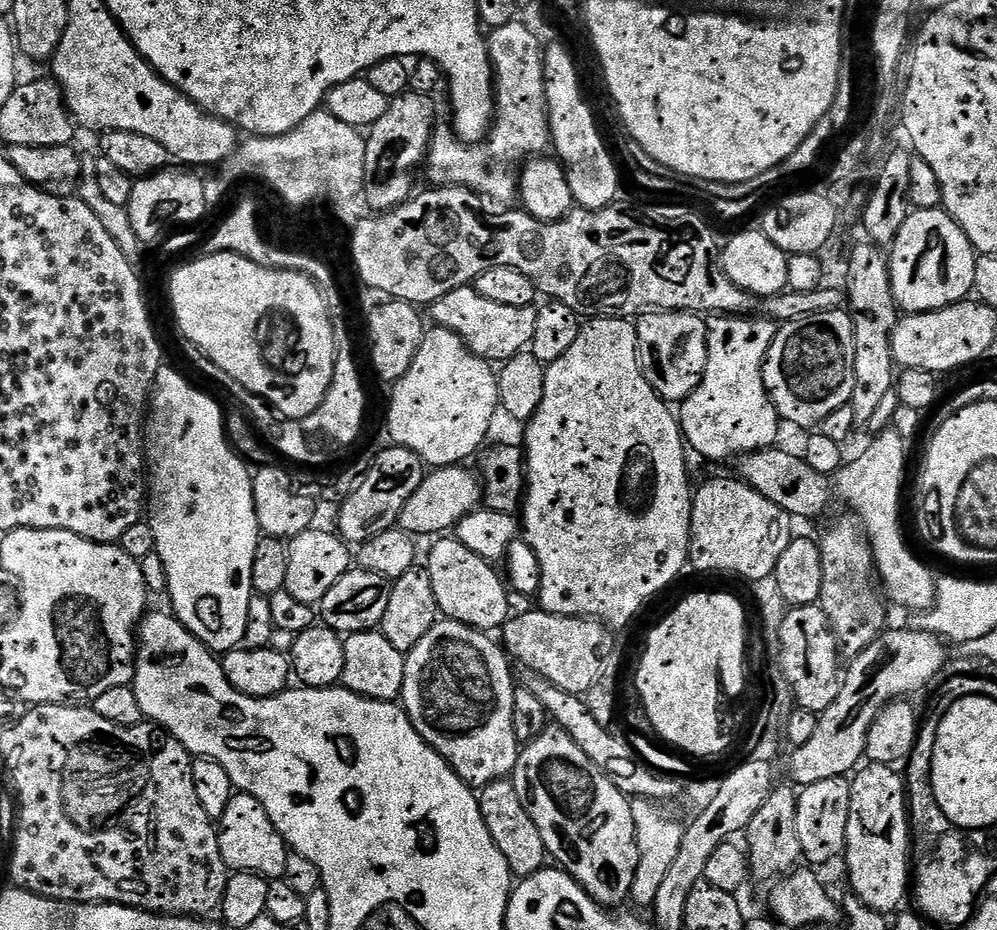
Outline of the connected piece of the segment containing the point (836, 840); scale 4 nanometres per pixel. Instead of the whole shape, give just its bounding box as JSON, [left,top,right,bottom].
[794,776,852,864]

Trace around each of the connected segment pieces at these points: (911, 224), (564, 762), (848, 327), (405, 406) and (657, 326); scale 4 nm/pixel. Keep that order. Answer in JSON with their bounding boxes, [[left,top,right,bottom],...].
[[887,207,978,313],[514,726,640,910],[764,310,856,429],[388,326,501,469],[635,312,708,402]]

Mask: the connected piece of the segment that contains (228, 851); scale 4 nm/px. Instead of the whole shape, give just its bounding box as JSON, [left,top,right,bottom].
[218,794,290,881]

